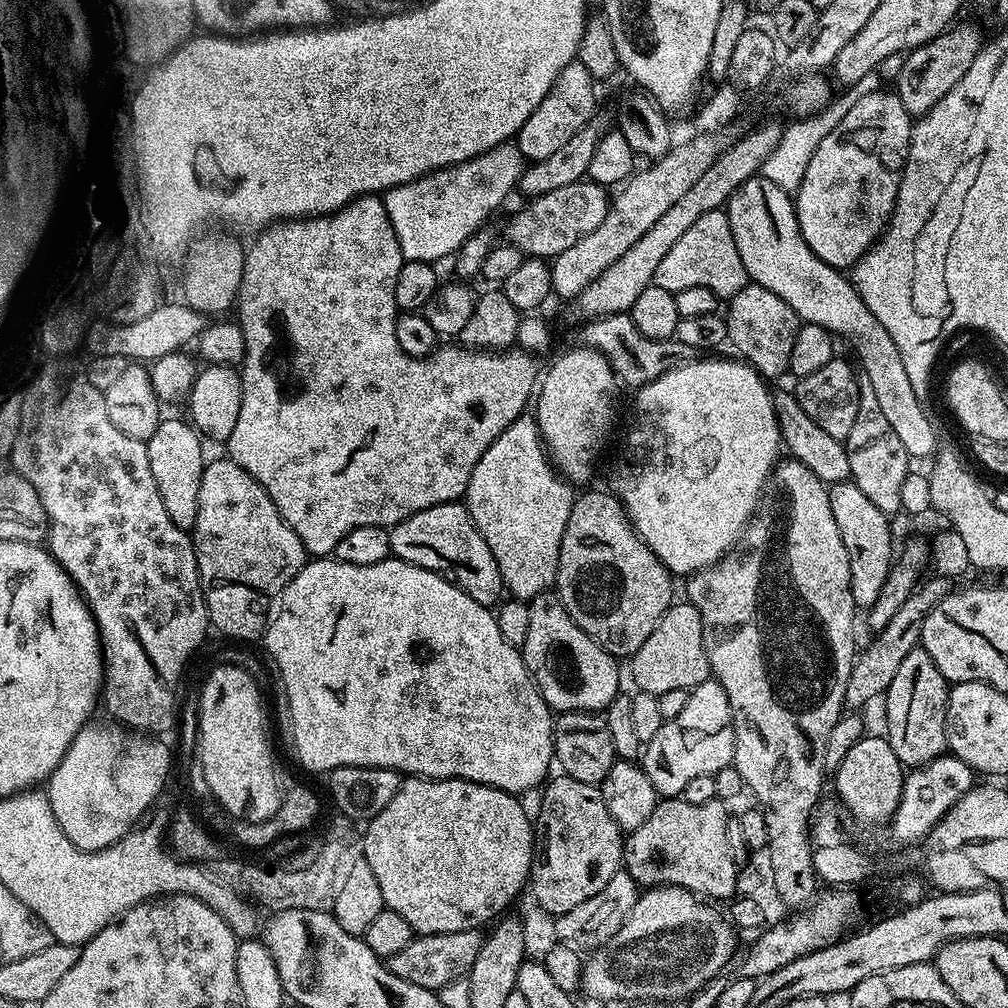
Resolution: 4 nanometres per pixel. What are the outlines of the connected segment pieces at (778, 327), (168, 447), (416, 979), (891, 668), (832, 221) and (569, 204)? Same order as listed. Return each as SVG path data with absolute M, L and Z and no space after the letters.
M749 283L738 294L734 294L726 304L728 322L728 344L736 347L741 357L751 364L761 376L785 375L790 366L790 349L794 347L794 338L798 334L802 321L766 286Z
M163 419L146 443L150 454L150 470L154 470L154 482L158 482L158 494L162 494L162 503L166 505L166 514L170 514L170 522L179 528L192 530L200 516L200 487L206 457L200 445L200 433L187 419L184 420Z
M471 928L457 932L439 932L429 936L420 934L412 939L398 954L387 957L386 963L390 971L398 978L410 982L414 986L439 990L451 984L453 980L467 977L474 966L474 958L478 958L478 950L482 950L485 933Z
M936 574L932 578L933 580L925 579L916 591L910 594L910 598L906 598L906 602L902 602L902 606L898 606L898 614L894 614L894 618L890 618L890 622L886 622L886 626L881 632L875 633L871 637L872 641L865 648L863 645L862 651L852 661L850 678L844 695L845 705L849 709L863 709L863 704L870 703L875 696L876 699L883 697L884 693L888 691L898 666L902 666L902 658L906 658L906 654L910 654L910 650L914 650L920 644L921 624L928 617L934 605L950 591L949 581L945 577Z
M877 90L859 99L847 111L846 118L826 138L822 138L822 142L818 142L818 150L814 150L814 158L810 158L810 166L806 166L806 174L794 193L802 238L806 246L810 246L810 250L814 250L814 254L818 254L818 258L822 258L822 262L831 268L851 269L884 235L884 229L892 219L900 189L900 174L908 161L914 120L896 97L895 91L884 91Z
M585 178L570 186L561 186L559 190L550 190L550 194L535 197L527 204L529 205L509 222L507 243L522 250L528 258L554 258L562 254L562 250L570 250L570 246L574 246L574 242L581 238L586 238L586 234L594 234L594 230L602 226L602 218L606 218L610 205L610 192L605 185L594 184L591 179Z

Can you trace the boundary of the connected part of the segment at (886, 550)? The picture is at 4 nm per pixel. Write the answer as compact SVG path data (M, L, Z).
M851 478L831 485L828 490L830 510L834 510L834 522L842 534L842 543L846 545L846 554L850 557L850 594L854 594L857 609L867 610L878 602L882 586L892 568L894 537L891 532L889 513L878 510Z

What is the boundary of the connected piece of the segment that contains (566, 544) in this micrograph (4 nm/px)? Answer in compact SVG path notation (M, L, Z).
M611 491L584 492L581 496L579 493L573 499L566 534L562 534L554 588L570 618L574 618L576 625L588 637L597 640L612 656L631 658L638 646L650 638L650 630L658 626L658 618L662 618L662 614L674 602L672 583L672 573L632 529L626 510Z

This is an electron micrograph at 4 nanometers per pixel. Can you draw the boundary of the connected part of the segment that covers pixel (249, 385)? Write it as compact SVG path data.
M379 195L361 197L347 208L333 212L331 216L314 216L277 223L256 239L256 245L252 249L249 247L246 252L244 281L238 301L238 323L244 329L247 354L242 365L242 410L238 414L238 426L234 426L234 434L230 434L226 442L227 455L235 464L242 466L242 470L246 470L250 478L257 480L266 494L270 494L274 506L278 506L278 514L282 514L290 530L294 530L294 534L302 538L304 549L312 558L331 557L338 542L342 542L342 538L346 538L350 530L358 530L358 526L391 529L392 525L418 514L418 510L459 501L468 489L470 474L474 474L474 466L478 466L482 454L486 454L488 447L506 430L506 426L510 426L510 422L525 415L527 408L524 407L527 404L529 407L542 372L542 368L536 365L537 357L523 350L499 352L467 346L440 346L431 356L419 360L406 354L406 350L398 346L396 287L398 274L406 261L388 217L388 210Z

